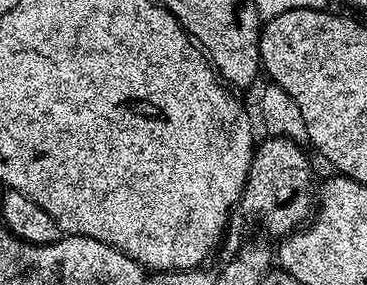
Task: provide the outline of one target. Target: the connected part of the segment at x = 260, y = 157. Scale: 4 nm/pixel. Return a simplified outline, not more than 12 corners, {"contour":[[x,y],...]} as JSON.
{"contour":[[300,142],[256,144],[239,211],[266,236],[314,214],[313,167]]}

